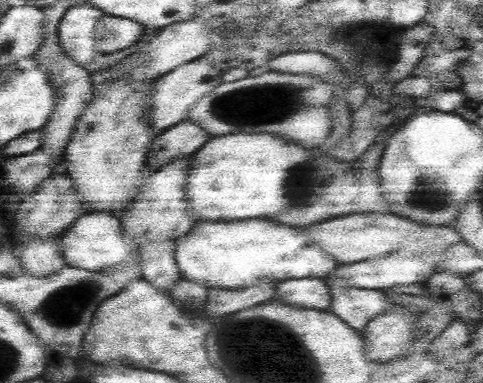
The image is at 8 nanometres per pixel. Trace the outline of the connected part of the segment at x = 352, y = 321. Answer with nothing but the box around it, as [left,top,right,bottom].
[330,288,396,330]

